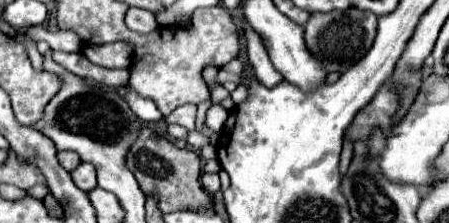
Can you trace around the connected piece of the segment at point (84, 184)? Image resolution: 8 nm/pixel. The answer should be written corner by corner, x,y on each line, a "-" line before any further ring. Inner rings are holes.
82,162
76,170
72,170
72,180
80,190
94,190
96,188
96,170
92,168
92,164

